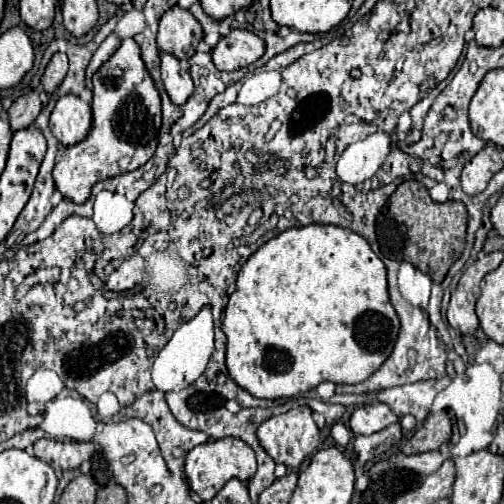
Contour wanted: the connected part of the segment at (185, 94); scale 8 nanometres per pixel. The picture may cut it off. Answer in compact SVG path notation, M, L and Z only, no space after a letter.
M171 54L161 56L161 80L175 106L183 106L193 94L193 82L189 72L185 72L181 62Z

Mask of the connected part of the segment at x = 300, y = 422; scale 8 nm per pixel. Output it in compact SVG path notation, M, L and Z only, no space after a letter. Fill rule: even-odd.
M299 406L299 408L293 408L293 410L285 412L285 414L279 414L279 416L273 416L269 420L265 420L257 428L257 438L259 438L261 446L265 448L265 452L277 464L285 464L287 468L293 468L293 470L297 470L301 466L301 462L309 454L313 454L321 444L319 428L311 418L311 408L307 408L307 406Z

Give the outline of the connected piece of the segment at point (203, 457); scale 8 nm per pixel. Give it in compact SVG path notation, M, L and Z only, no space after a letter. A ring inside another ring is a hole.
M219 438L219 440L199 444L187 453L187 460L185 460L185 476L189 488L197 492L203 500L211 500L225 486L227 480L231 478L249 480L255 472L257 472L255 452L249 444L245 444L239 438Z

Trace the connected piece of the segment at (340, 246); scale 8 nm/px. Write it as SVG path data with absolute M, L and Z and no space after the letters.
M311 224L289 228L249 256L237 276L237 288L225 306L221 330L227 336L227 372L255 398L291 398L317 388L321 382L359 384L391 354L399 316L385 292L387 268L369 242L343 226Z

